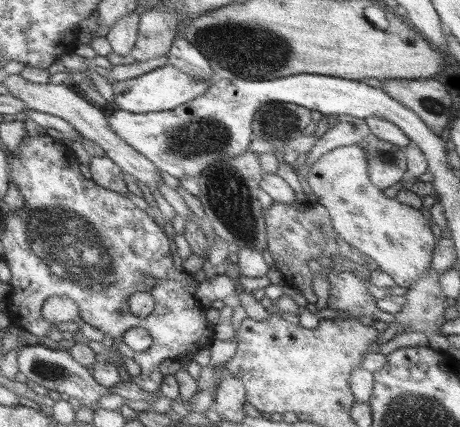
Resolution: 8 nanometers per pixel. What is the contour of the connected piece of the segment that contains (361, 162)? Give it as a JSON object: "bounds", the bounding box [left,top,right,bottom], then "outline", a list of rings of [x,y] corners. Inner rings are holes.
{"bounds":[305,144,435,288],"outline":[[[359,144],[341,146],[323,154],[309,166],[305,180],[317,206],[325,210],[333,234],[369,258],[395,286],[409,288],[425,274],[435,242],[429,222],[421,216],[421,210],[409,208],[395,198],[387,198],[385,192],[371,186],[367,158]]]}

